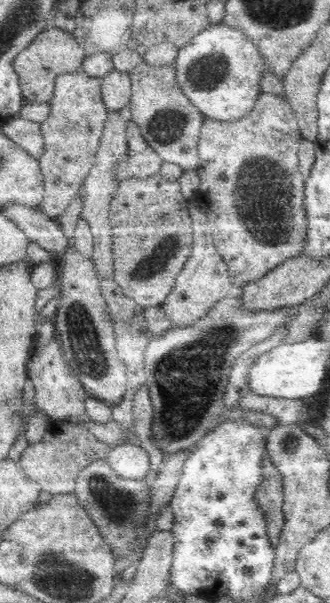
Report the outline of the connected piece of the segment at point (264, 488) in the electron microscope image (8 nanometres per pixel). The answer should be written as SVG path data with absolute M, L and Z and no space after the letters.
M269 455L262 458L262 478L254 499L264 514L267 523L267 534L273 549L277 549L280 544L279 534L285 524L285 515L282 511L284 503L283 475L277 470L277 466L271 463Z

